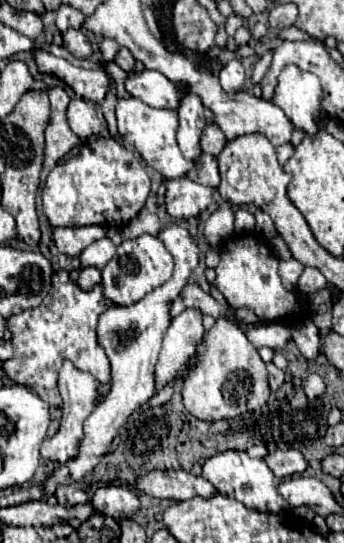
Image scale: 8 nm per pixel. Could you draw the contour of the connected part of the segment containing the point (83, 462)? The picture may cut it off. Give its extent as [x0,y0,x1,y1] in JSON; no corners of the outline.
[43,226,199,498]

